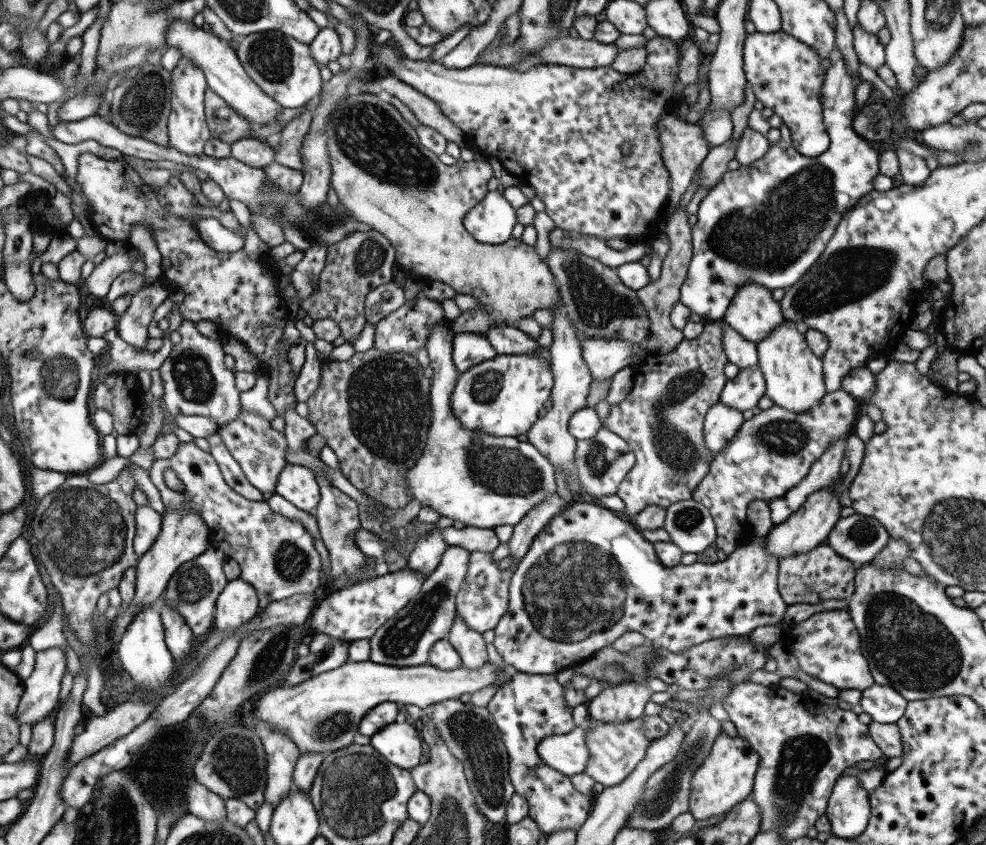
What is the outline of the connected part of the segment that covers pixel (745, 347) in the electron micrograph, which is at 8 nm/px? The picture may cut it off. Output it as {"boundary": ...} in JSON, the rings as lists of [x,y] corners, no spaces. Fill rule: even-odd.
{"boundary":[[[723,320],[719,323],[721,324],[721,344],[723,344],[726,360],[739,369],[756,366],[756,344],[745,340]]]}

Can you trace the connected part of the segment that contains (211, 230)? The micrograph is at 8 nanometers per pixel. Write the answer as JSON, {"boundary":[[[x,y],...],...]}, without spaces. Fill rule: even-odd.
{"boundary":[[[215,218],[196,222],[199,238],[211,249],[219,252],[237,252],[244,244],[245,231],[240,226],[241,234],[226,230]]]}

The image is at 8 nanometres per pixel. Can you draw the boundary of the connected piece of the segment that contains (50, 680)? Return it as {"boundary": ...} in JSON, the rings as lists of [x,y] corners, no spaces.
{"boundary":[[[59,647],[35,652],[33,671],[23,680],[23,695],[15,713],[17,726],[21,723],[33,726],[56,711],[65,661],[65,653]]]}

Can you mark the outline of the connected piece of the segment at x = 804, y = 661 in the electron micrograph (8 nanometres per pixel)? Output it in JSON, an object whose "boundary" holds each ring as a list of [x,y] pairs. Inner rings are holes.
{"boundary":[[[847,610],[812,614],[806,620],[793,624],[785,641],[801,671],[825,684],[839,690],[853,688],[858,691],[874,684],[867,660],[861,655],[860,637]]]}

